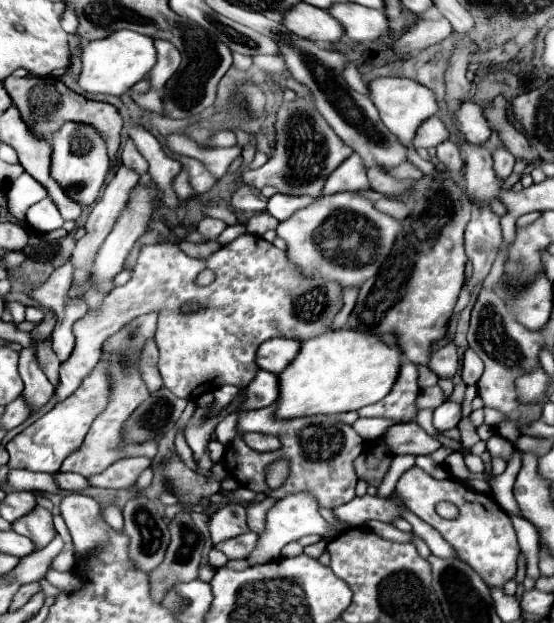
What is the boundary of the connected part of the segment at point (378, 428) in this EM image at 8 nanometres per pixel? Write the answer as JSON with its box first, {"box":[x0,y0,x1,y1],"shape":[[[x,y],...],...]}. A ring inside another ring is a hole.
{"box":[352,418,397,440],"shape":[[[374,418],[370,421],[356,421],[352,426],[354,430],[364,439],[373,440],[380,437],[390,426],[397,421],[386,418]]]}

